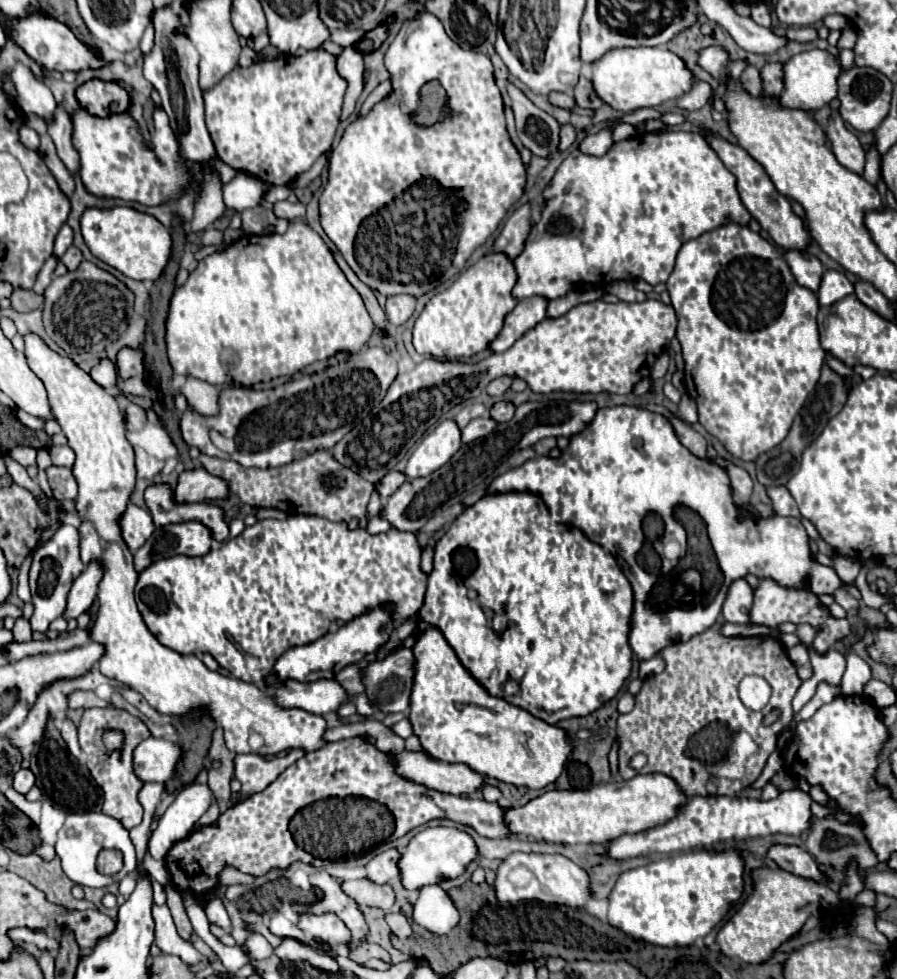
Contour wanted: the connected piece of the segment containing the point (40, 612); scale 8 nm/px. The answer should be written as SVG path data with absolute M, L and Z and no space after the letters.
M62 524L42 546L34 550L32 556L32 566L30 566L30 592L32 592L32 604L34 604L34 614L30 618L32 630L46 632L48 624L62 616L66 608L66 598L68 590L72 588L72 582L82 574L84 564L80 560L80 534L74 526Z

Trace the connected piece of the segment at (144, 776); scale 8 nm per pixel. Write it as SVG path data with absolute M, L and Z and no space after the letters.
M146 738L136 746L132 754L132 766L136 778L142 782L160 782L164 784L174 776L176 764L182 756L182 750L172 740Z

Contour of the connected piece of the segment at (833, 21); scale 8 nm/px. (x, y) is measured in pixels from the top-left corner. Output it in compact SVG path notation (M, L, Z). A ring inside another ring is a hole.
M834 14L824 18L824 26L828 26L828 30L842 30L842 28L848 28L848 20L840 14Z

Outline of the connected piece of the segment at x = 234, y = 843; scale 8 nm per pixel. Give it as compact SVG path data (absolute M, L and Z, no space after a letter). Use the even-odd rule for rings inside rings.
M356 736L350 740L328 742L320 750L308 752L296 764L286 768L266 790L250 796L234 808L228 808L218 818L218 826L194 830L188 838L176 842L166 854L166 866L176 888L188 888L196 898L204 898L218 884L218 872L224 864L230 864L244 874L266 874L270 868L286 868L296 860L312 864L314 856L294 842L288 824L298 810L314 800L330 796L362 796L388 806L395 820L395 830L388 841L394 841L408 830L434 818L454 820L488 838L512 836L504 822L502 804L440 794L416 782L408 782L394 772L388 754Z

